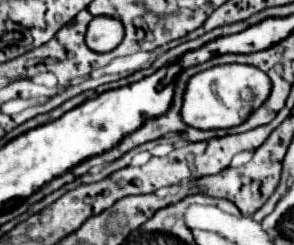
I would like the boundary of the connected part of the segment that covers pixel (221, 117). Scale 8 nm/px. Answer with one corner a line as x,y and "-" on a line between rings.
217,65
193,75
187,83
181,119
195,129
229,129
241,125
271,91
269,77
253,65

